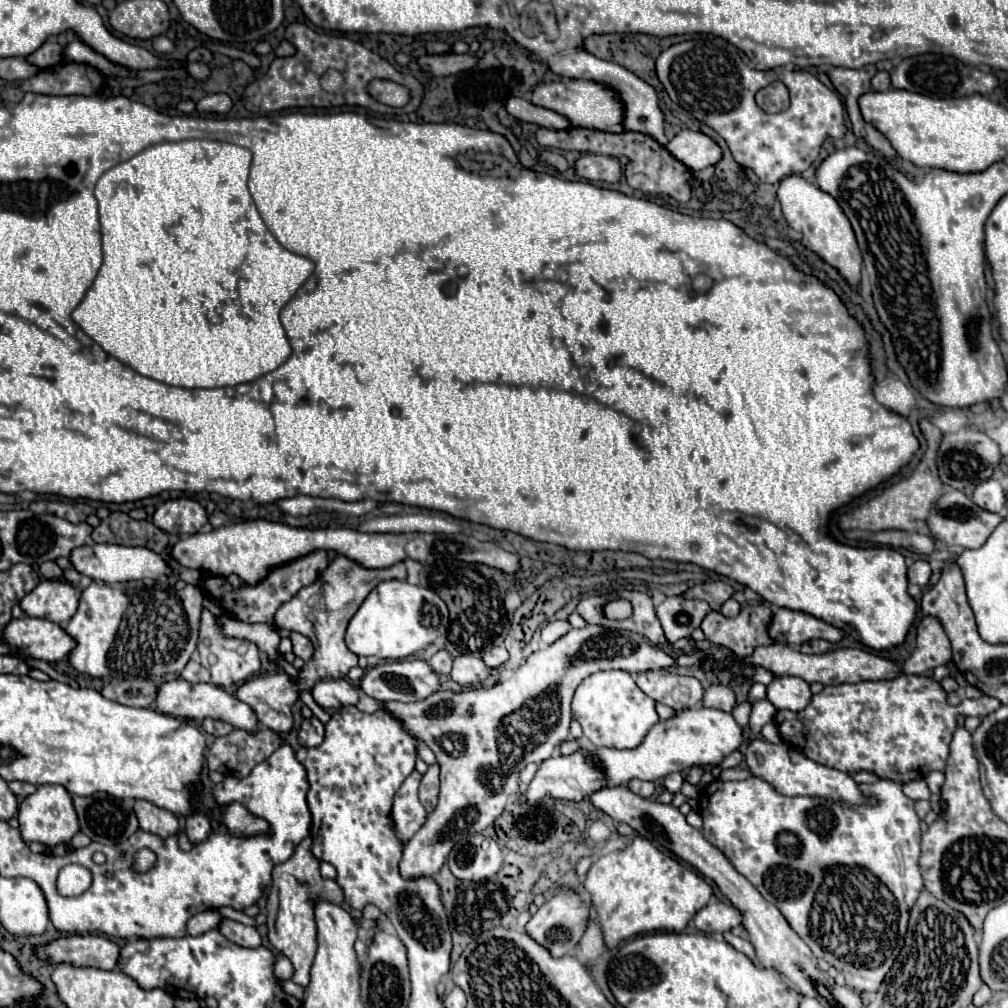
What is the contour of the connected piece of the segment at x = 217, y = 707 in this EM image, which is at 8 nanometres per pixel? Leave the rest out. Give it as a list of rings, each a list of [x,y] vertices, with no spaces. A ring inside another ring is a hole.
[[[173,679],[173,681],[165,681],[157,687],[157,699],[155,699],[155,707],[165,713],[165,715],[173,715],[173,717],[183,717],[183,719],[205,719],[205,717],[213,717],[225,723],[231,723],[235,729],[247,729],[251,733],[257,731],[259,723],[257,717],[253,713],[253,709],[241,701],[237,701],[233,695],[225,693],[223,689],[219,689],[213,683],[189,683],[185,679]]]

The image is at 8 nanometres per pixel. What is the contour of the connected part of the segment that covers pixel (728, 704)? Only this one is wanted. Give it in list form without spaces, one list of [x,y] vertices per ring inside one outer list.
[[[711,685],[707,691],[705,691],[705,697],[703,697],[703,703],[707,707],[713,707],[713,709],[721,709],[721,711],[727,711],[731,713],[733,707],[737,705],[737,699],[735,699],[735,693],[731,687],[725,687],[725,685]]]

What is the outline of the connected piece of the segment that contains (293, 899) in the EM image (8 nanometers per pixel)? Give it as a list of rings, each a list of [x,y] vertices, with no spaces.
[[[305,837],[301,847],[295,849],[293,857],[287,859],[285,863],[277,865],[273,869],[273,885],[267,897],[267,929],[269,929],[269,943],[283,953],[291,963],[293,963],[293,977],[291,981],[307,989],[309,985],[309,971],[311,963],[317,951],[317,931],[313,923],[313,897],[323,897],[331,903],[341,905],[345,895],[343,889],[335,879],[323,879],[319,875],[319,859],[311,853],[311,839]]]

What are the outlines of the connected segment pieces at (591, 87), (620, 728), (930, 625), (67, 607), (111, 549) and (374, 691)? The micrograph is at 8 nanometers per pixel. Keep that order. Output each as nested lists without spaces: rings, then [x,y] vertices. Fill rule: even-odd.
[[[553,81],[545,83],[541,87],[535,87],[533,91],[533,105],[541,105],[545,109],[551,109],[563,117],[569,119],[571,125],[575,127],[585,127],[585,129],[599,129],[607,133],[623,133],[623,103],[619,95],[603,83],[591,83],[591,81]]]
[[[597,671],[589,675],[575,691],[573,715],[583,727],[583,735],[595,747],[635,749],[645,739],[647,731],[659,721],[655,701],[647,697],[625,671]]]
[[[923,617],[917,627],[917,647],[903,663],[901,673],[921,675],[951,661],[951,645],[937,617]]]
[[[43,579],[31,595],[23,597],[23,603],[19,605],[29,617],[43,617],[65,627],[77,611],[79,593],[63,579]]]
[[[91,545],[91,547],[77,547],[69,555],[71,565],[81,573],[95,581],[105,583],[119,583],[119,581],[133,581],[133,579],[145,579],[145,577],[159,577],[169,573],[167,563],[153,551],[147,551],[145,547],[123,547],[123,545]]]
[[[407,659],[407,661],[393,661],[385,665],[377,665],[369,669],[363,679],[361,679],[361,689],[379,701],[401,701],[401,703],[411,703],[425,699],[427,695],[435,693],[439,689],[439,675],[421,659]]]

